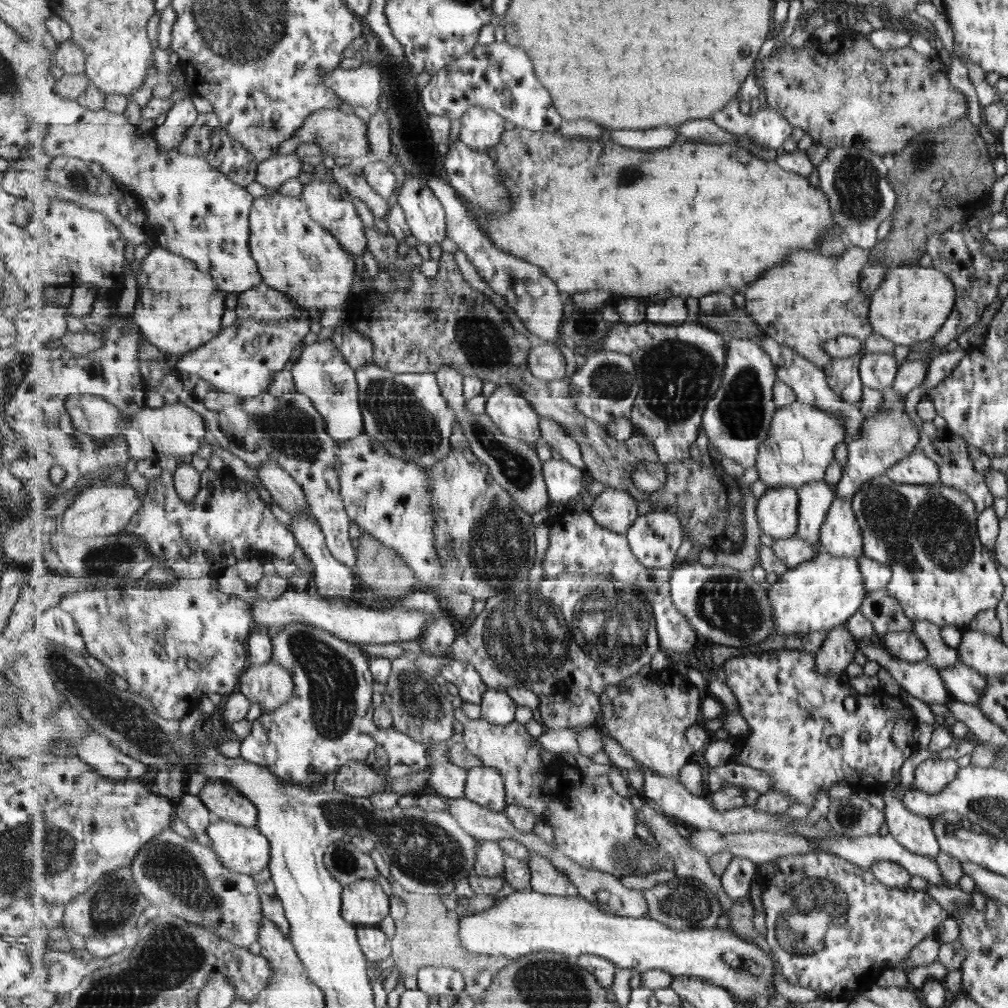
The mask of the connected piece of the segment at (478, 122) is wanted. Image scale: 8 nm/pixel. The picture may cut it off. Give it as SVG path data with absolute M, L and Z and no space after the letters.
M472 106L461 118L459 139L477 151L485 151L500 144L504 136L505 119L497 111Z

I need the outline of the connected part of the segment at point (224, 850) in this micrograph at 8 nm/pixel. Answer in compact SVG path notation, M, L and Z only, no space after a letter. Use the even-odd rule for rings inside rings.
M219 819L216 824L211 824L206 830L211 847L221 857L222 863L229 870L247 875L256 875L257 872L269 868L271 843L267 835L261 833L258 827L245 827L225 819Z

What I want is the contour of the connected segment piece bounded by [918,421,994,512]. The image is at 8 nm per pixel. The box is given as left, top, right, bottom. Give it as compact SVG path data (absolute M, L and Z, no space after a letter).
M931 421L921 423L918 445L923 450L924 455L936 464L939 482L945 486L964 491L975 503L977 512L991 507L994 496L989 492L984 481L984 472L990 468L990 458L983 454L983 451L967 444L959 435L947 430L946 427L935 427Z

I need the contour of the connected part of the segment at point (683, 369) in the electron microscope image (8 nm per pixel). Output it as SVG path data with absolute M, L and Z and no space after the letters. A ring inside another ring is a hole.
M621 321L609 328L609 334L603 340L603 350L627 354L636 362L639 393L629 415L631 423L636 428L636 434L644 434L655 445L662 464L690 457L689 452L699 436L707 404L715 398L722 385L727 348L729 342L725 342L717 332L697 324L696 321L677 326L659 326L651 321L629 325Z

